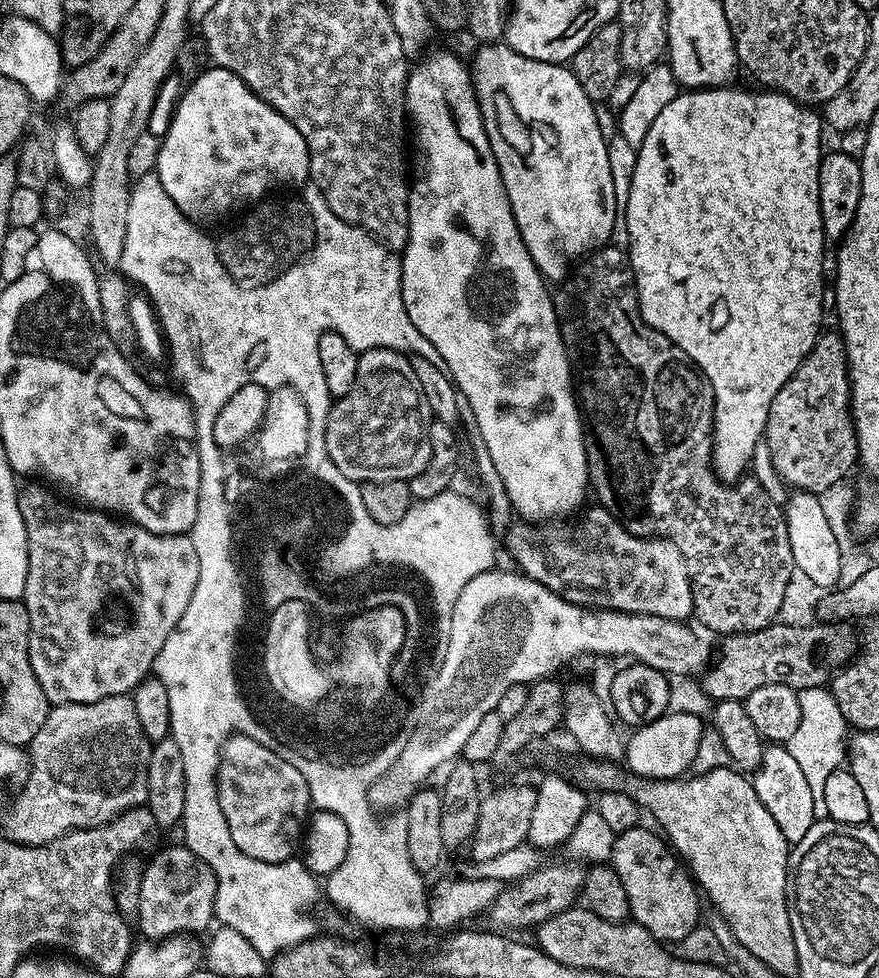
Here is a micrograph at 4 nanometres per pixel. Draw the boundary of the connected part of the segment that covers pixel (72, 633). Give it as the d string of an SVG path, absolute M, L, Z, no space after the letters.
M21 487L18 492L18 510L22 514L22 522L26 526L26 534L28 535L28 577L22 603L30 614L30 634L28 635L30 666L34 670L42 690L48 696L49 705L52 706L57 704L89 704L90 702L98 702L107 696L123 696L131 693L136 685L142 683L153 671L156 655L162 650L166 638L170 638L170 634L178 626L182 614L186 614L186 606L190 606L191 594L198 581L198 553L194 551L194 544L188 534L159 536L134 523L121 522L107 512L93 510L87 506L77 506L67 499L64 499L65 501L59 500L51 492L51 490L53 491L51 487L40 487L44 488Z

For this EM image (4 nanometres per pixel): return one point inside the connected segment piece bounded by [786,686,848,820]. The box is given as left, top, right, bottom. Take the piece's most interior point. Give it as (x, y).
(819, 744)

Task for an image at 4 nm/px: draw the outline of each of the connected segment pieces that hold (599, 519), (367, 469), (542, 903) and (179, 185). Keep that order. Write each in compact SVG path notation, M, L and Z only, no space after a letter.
M603 506L595 507L585 507L575 518L564 518L559 522L516 522L508 532L508 552L516 559L515 567L571 604L687 621L687 616L693 615L692 583L682 550L669 540L630 534Z
M371 348L365 352L359 353L360 361L358 362L358 374L354 374L354 387L350 389L350 394L333 399L332 408L328 411L326 418L325 436L326 449L329 456L334 460L334 465L342 470L342 473L348 479L357 482L366 480L411 480L414 474L418 474L418 470L422 470L430 462L430 434L428 433L428 425L433 419L430 406L426 402L426 394L422 394L422 386L418 382L418 374L414 374L412 369L412 361L407 355L395 352L393 348Z
M545 863L533 870L528 876L524 876L505 887L499 895L493 898L492 905L486 910L487 927L505 934L515 933L515 928L532 930L550 917L557 916L559 912L564 912L566 909L573 907L581 895L585 869L579 863L569 863Z
M212 66L197 75L188 91L176 103L176 113L160 142L160 153L154 171L162 182L162 190L166 190L181 214L197 225L208 226L204 224L227 212L239 213L253 202L263 201L267 197L264 195L275 188L299 189L309 183L310 154L306 138L298 134L294 122L290 122L285 116L278 114L274 106L258 98L258 94L254 94L250 86L246 86L246 82L238 78L238 74Z

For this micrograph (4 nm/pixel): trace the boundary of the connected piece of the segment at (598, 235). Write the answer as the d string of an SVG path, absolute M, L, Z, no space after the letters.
M504 42L481 43L476 49L478 49L476 57L470 60L472 85L476 91L476 101L480 103L480 113L484 119L486 134L490 138L490 146L494 150L494 158L498 162L498 170L502 174L502 182L506 186L506 194L510 198L510 206L516 219L516 225L522 234L522 242L526 246L534 266L539 270L545 281L563 281L577 261L595 252L596 249L605 247L611 241L612 231L615 226L615 216L618 211L615 184L610 168L610 157L607 154L608 140L606 139L606 133L604 134L603 130L600 129L599 118L596 117L597 105L586 94L586 90L582 90L582 86L572 72L571 67L526 58L508 47L507 43Z

